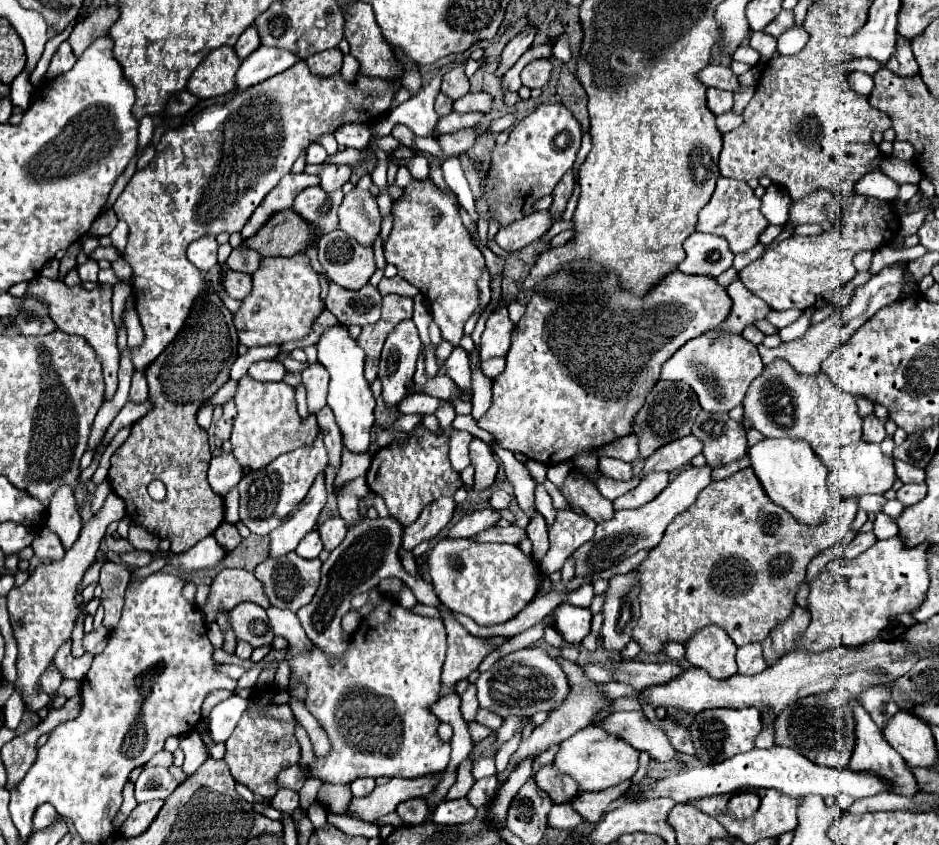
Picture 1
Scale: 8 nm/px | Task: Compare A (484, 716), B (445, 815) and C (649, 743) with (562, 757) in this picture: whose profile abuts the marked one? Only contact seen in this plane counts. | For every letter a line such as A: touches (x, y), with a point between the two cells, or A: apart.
A: apart
B: apart
C: touches (620, 737)

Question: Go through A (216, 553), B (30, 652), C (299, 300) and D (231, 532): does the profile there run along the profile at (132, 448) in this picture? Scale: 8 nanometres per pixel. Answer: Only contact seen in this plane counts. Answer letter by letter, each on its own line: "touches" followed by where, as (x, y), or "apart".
A: touches (191, 546)
B: touches (121, 499)
C: touches (236, 328)
D: touches (217, 526)

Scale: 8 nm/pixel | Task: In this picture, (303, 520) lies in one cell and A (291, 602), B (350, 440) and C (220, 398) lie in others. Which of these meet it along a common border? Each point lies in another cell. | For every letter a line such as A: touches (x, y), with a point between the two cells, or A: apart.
A: touches (281, 555)
B: apart
C: apart

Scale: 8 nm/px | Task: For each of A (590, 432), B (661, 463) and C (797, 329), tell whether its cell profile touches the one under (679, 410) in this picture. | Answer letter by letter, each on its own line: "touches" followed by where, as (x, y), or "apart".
A: touches (643, 404)
B: touches (665, 445)
C: apart

